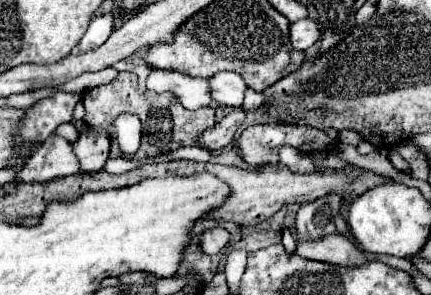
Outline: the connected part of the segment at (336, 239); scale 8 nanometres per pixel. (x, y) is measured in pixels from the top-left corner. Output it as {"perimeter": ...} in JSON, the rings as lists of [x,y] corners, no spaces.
{"perimeter":[[[331,234],[317,242],[299,242],[297,252],[299,256],[309,260],[319,260],[347,268],[369,262],[369,258],[365,258],[365,254],[343,234]]]}

